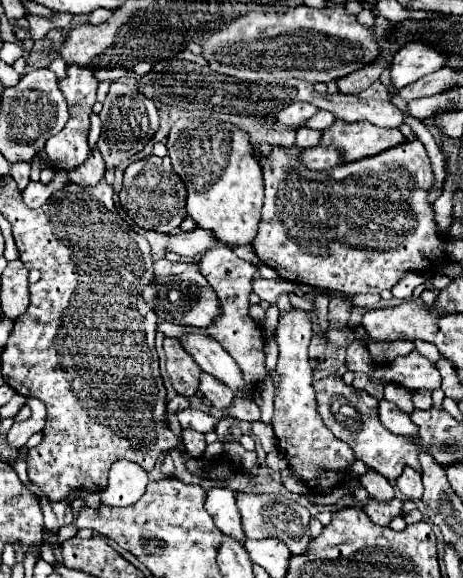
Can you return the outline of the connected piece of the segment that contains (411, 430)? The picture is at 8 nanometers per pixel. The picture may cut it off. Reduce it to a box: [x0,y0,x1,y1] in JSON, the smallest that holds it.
[379,401,417,437]

